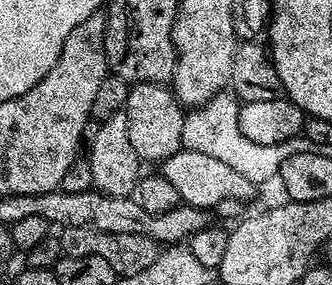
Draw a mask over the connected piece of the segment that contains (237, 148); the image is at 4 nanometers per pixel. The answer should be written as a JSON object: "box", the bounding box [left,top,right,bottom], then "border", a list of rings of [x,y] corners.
{"box":[183,89,313,185],"border":[[[224,89],[202,107],[194,108],[183,121],[183,147],[217,157],[217,161],[229,165],[229,169],[237,169],[241,177],[249,177],[249,181],[257,185],[263,185],[266,179],[274,180],[283,162],[293,153],[312,150],[313,144],[306,137],[296,137],[278,145],[257,145],[257,141],[249,141],[249,137],[245,137],[239,128],[240,106],[240,100],[230,90]]]}

